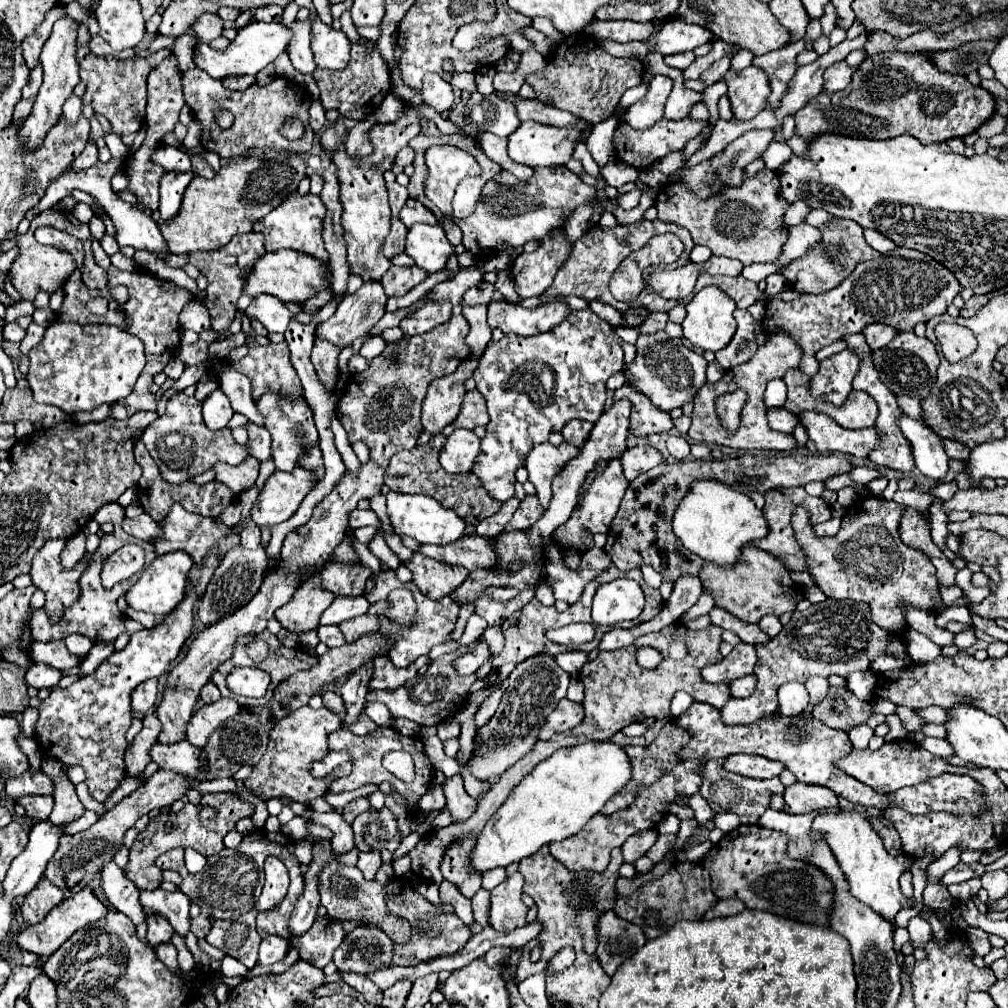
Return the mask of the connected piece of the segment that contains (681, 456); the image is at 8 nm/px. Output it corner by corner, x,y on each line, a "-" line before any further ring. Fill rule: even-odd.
669,436
667,438
667,450
675,460
685,460
689,456
689,442
681,436

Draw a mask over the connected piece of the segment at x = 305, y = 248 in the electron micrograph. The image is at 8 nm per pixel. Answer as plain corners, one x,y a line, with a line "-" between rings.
293,192
275,210
271,210
267,216
257,220
253,230
261,232
265,236
267,252
271,252
271,250
275,252
275,250
281,250
281,248
291,248
291,250
307,252
311,256
317,256
317,258
325,260
325,258
329,258
329,254
327,254
323,238
321,238
323,216
325,216
325,208
323,208
323,200
319,196
313,196
313,194
299,196
297,192

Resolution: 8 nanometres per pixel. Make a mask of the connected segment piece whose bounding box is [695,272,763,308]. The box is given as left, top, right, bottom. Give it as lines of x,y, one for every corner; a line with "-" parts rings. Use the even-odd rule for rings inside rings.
705,272
699,276
695,284
695,292
699,292
705,286
719,286
723,292
727,292
737,302
737,308
749,308
763,296
757,290
757,284
743,276
711,276

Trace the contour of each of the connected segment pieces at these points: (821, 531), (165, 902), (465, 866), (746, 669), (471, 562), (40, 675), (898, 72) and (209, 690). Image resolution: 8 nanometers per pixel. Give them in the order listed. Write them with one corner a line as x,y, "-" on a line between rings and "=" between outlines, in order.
831,518
827,522
813,526
813,532
817,538
831,538
835,536
835,532
839,532
839,528
841,528
841,518
=
163,888
157,890
143,890
141,892
141,904
145,914
163,914
175,932
187,934
189,930
189,896
183,894
181,890
167,892
=
463,836
449,846
443,862
441,872
445,880
453,882
463,896
471,898
481,888
481,872
471,872
471,848
475,848
473,836
=
739,642
729,656
725,656
721,662
717,664
711,664
711,666
705,666
701,670
701,676
707,680
707,682
725,682
725,684
731,684
733,680
741,678
741,676
747,676
754,671
755,664
757,662
757,655
755,646
753,644
743,644
=
471,534
467,536
467,540
463,538
457,544
447,544
447,546
421,544
417,552
445,564
463,566
469,572
479,570
479,568
491,568
491,564
495,564
495,552
489,548
487,538
477,536
477,534
=
33,664
27,674
25,674
25,682
29,686
35,686
35,688
51,688
51,686
57,686
59,680
63,678
61,670
57,668
51,668
49,664
=
879,52
875,56
865,56
845,90
835,94
821,92
805,108
801,108
795,114
795,134
801,136
805,142
811,142
823,134
873,140
889,140
901,134
911,134
921,144
933,144
945,142
955,136
967,136
975,132
983,122
987,122
993,114
995,98
991,96
991,92
971,84
963,74
941,72
937,64
929,58
929,52
=
207,682
203,688
201,688
201,700
205,704
211,704
211,702
217,702
221,698
219,694
219,688
213,684
213,682

